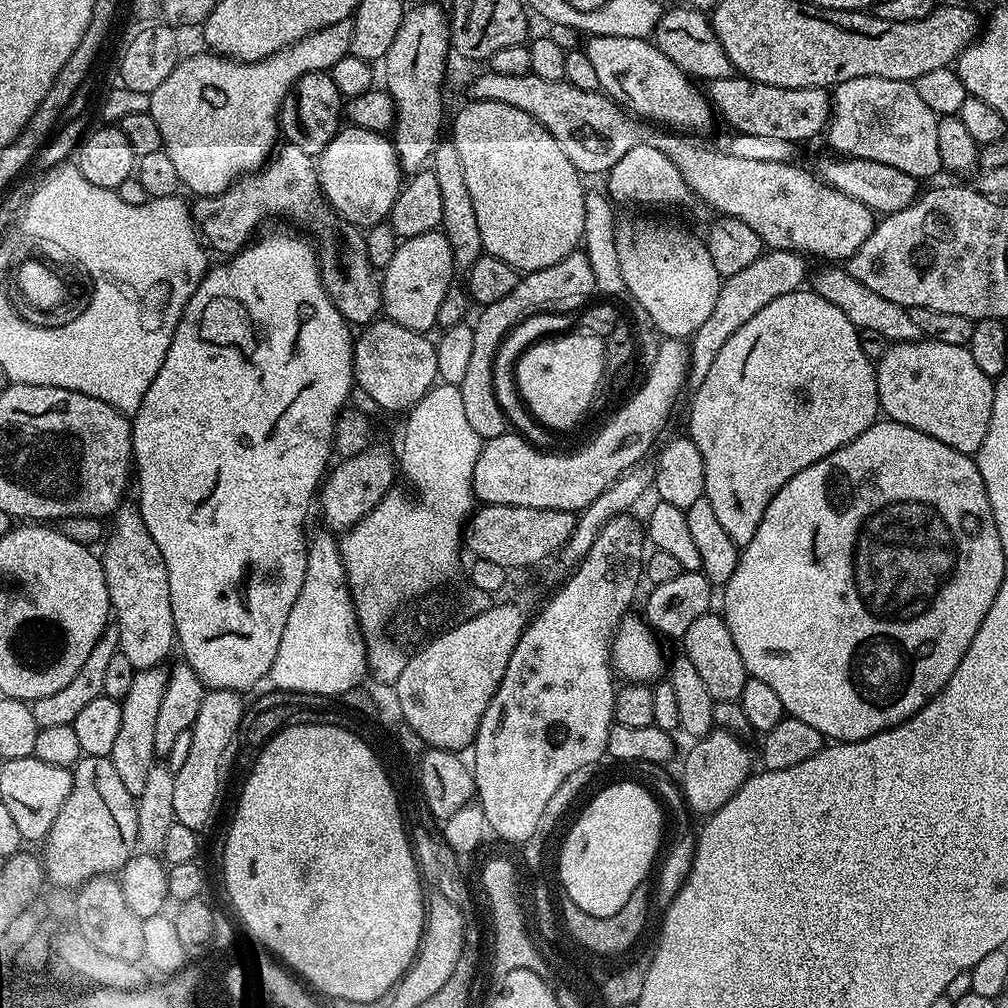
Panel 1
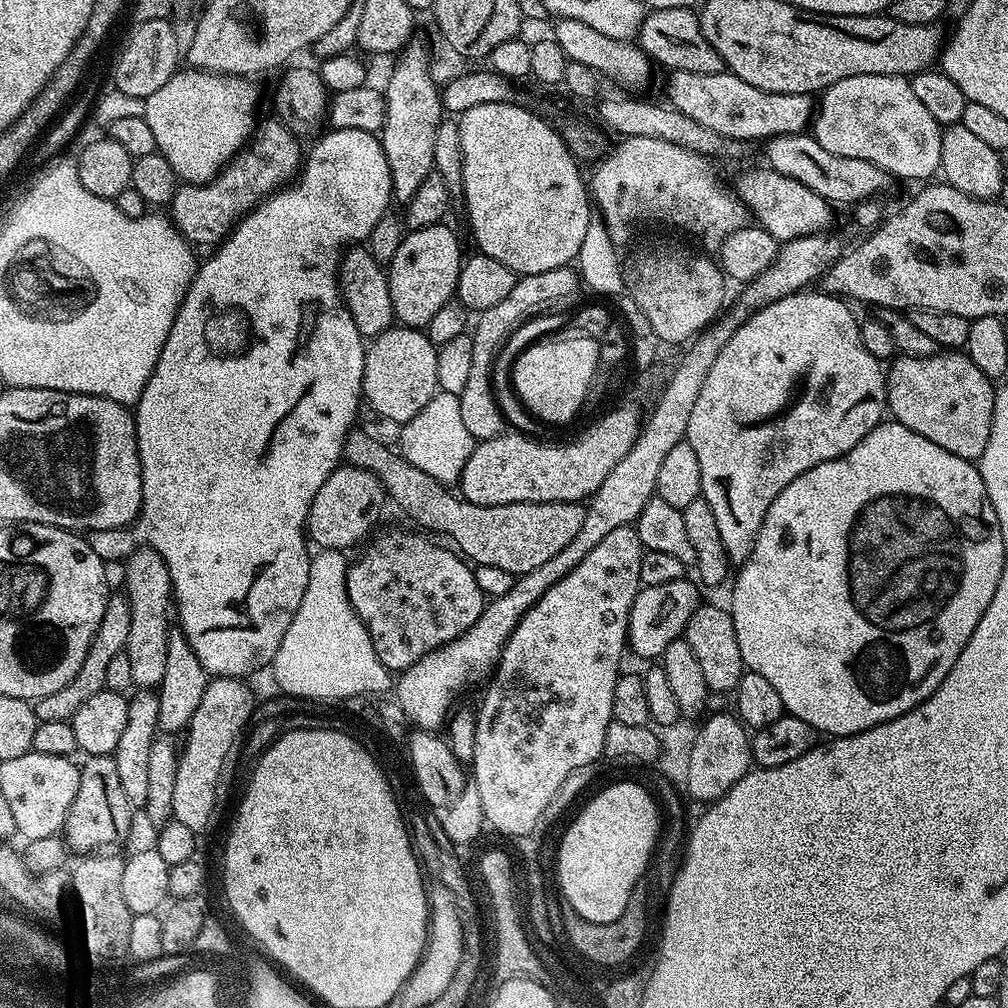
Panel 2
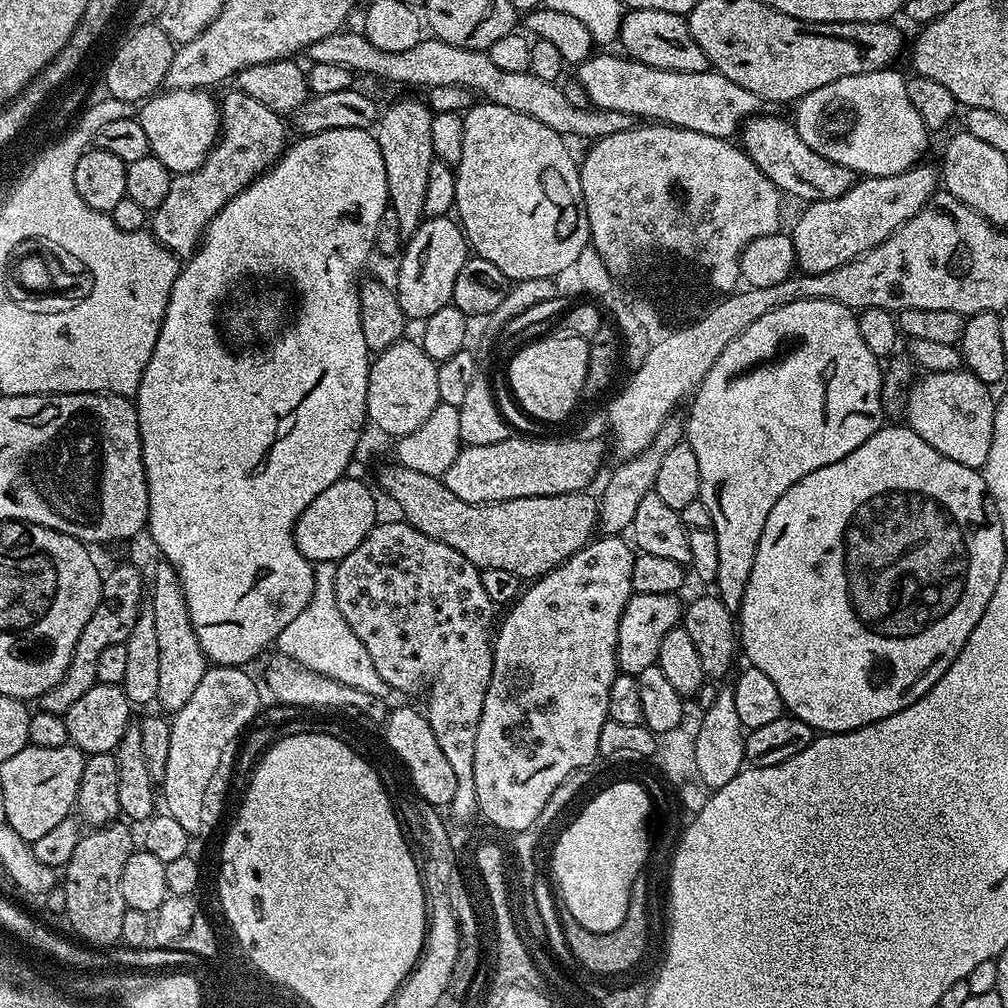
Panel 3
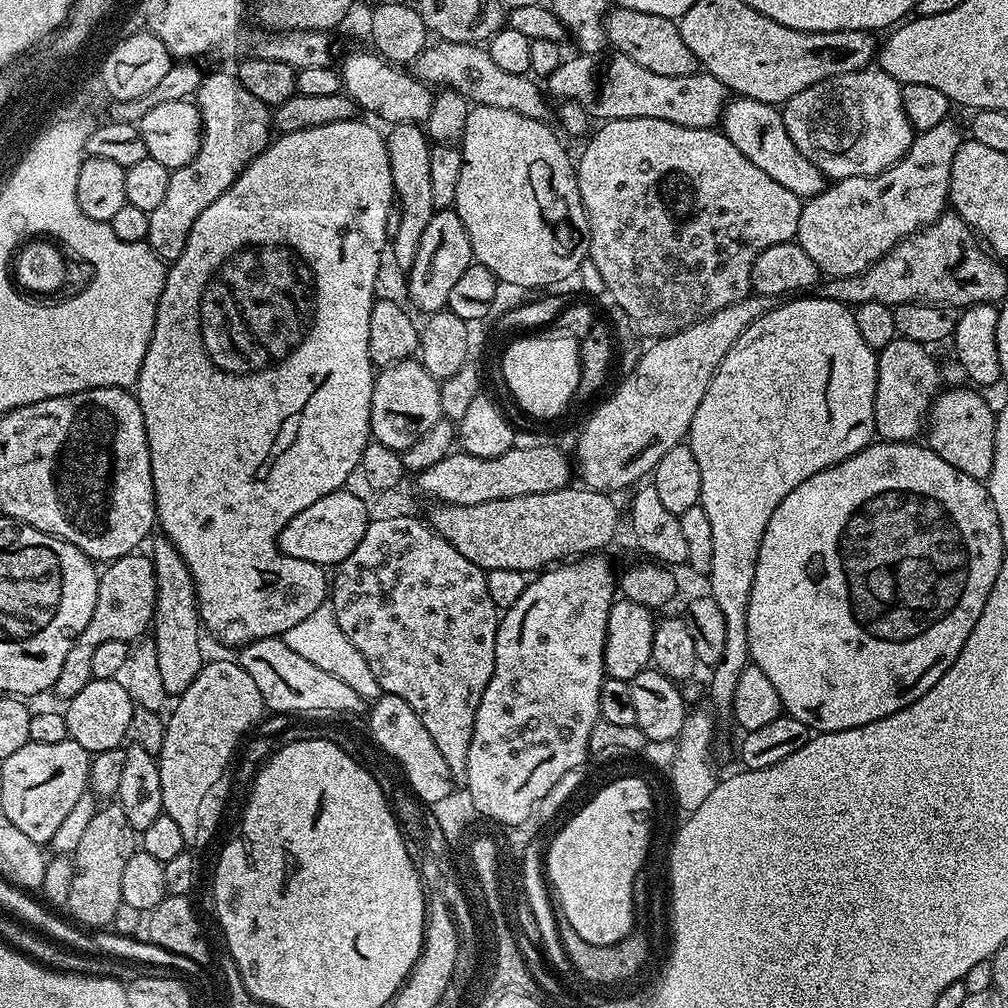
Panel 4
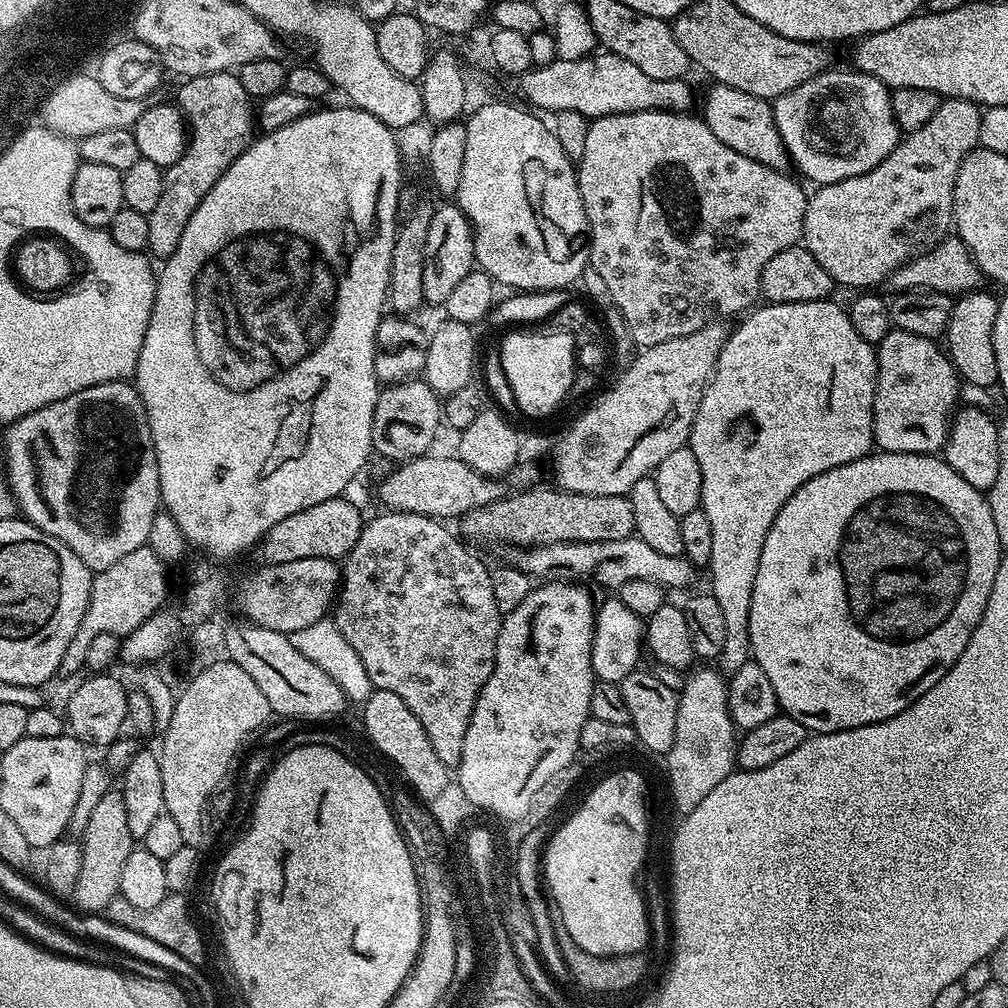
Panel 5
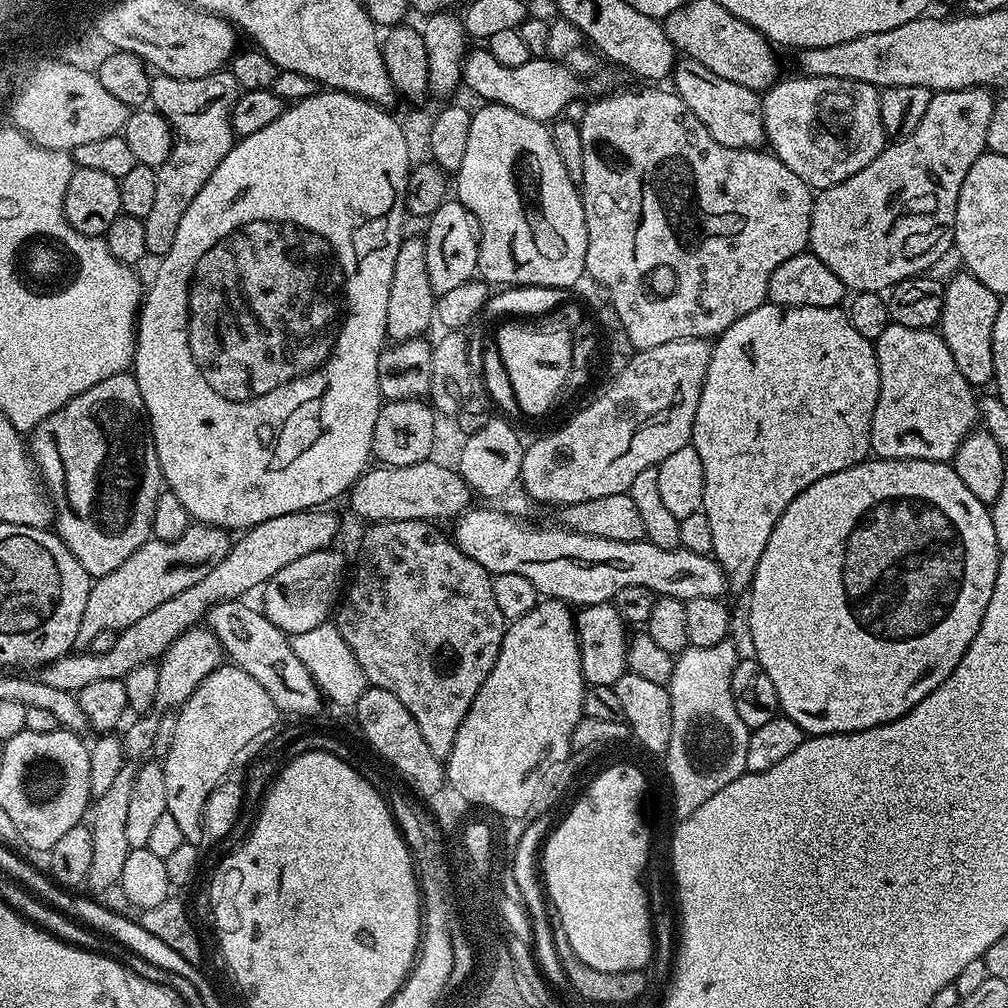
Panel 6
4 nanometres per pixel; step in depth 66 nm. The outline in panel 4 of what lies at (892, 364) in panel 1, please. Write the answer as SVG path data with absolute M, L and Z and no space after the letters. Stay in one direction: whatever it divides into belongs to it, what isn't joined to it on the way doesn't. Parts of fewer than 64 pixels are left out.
M972 386L949 387L941 391L932 401L926 444L938 454L938 458L950 462L954 470L962 470L962 474L970 474L975 480L987 481L990 470L994 470L996 412L983 395L987 396Z

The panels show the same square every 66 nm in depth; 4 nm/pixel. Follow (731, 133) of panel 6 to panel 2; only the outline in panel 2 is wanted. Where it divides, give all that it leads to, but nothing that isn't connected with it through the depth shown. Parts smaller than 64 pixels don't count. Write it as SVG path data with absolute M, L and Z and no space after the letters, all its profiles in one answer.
M811 134L799 136L773 136L763 145L767 167L774 169L794 182L802 182L814 194L818 194L833 206L849 204L855 206L869 198L879 197L879 192L888 192L894 185L894 178L886 170L860 158L846 158L842 154L830 154L830 150L818 146Z

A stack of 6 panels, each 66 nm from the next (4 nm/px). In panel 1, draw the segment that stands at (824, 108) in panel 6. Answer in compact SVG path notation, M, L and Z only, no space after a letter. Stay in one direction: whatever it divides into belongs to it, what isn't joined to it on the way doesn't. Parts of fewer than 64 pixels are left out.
M850 78L836 85L831 93L832 119L828 121L826 137L833 153L845 157L857 156L870 162L886 162L886 166L894 166L902 170L902 174L910 174L917 178L932 176L941 171L938 158L938 117L922 98L918 98L915 83L890 78Z

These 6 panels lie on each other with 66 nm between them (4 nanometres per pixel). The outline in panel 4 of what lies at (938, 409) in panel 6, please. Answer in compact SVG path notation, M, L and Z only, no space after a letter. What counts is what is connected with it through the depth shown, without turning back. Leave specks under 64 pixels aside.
M897 338L879 349L876 357L876 397L874 422L876 436L882 440L910 440L925 431L932 401L942 388L941 365L929 349L913 340Z

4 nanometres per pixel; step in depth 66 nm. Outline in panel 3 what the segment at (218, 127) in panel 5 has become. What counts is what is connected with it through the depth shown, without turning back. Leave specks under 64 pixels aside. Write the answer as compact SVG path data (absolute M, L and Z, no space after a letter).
M243 90L228 92L219 101L220 134L210 154L193 172L173 175L170 190L162 206L150 216L150 231L163 248L169 248L178 258L187 258L201 243L208 224L242 190L246 190L263 172L268 171L289 143L285 117L270 106L262 106L258 98Z

